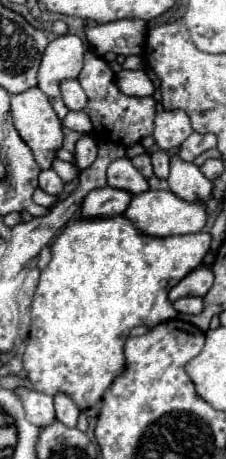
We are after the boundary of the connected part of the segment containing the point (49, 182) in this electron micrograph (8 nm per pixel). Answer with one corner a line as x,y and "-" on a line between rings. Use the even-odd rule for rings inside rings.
48,169
48,171
42,171
40,173
40,187
42,191
50,193
50,195
58,195
62,189
64,189
64,183
62,179
56,175
56,171

